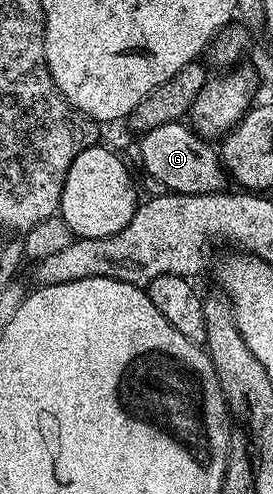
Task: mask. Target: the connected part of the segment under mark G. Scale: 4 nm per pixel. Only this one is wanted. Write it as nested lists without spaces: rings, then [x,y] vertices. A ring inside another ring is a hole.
[[[176,122],[157,126],[157,130],[151,130],[142,135],[143,140],[139,144],[139,156],[143,159],[143,168],[159,184],[164,184],[166,191],[181,196],[210,196],[213,192],[222,192],[229,183],[229,173],[223,167],[223,162],[218,151],[210,148],[208,141],[193,131],[186,123]]]

